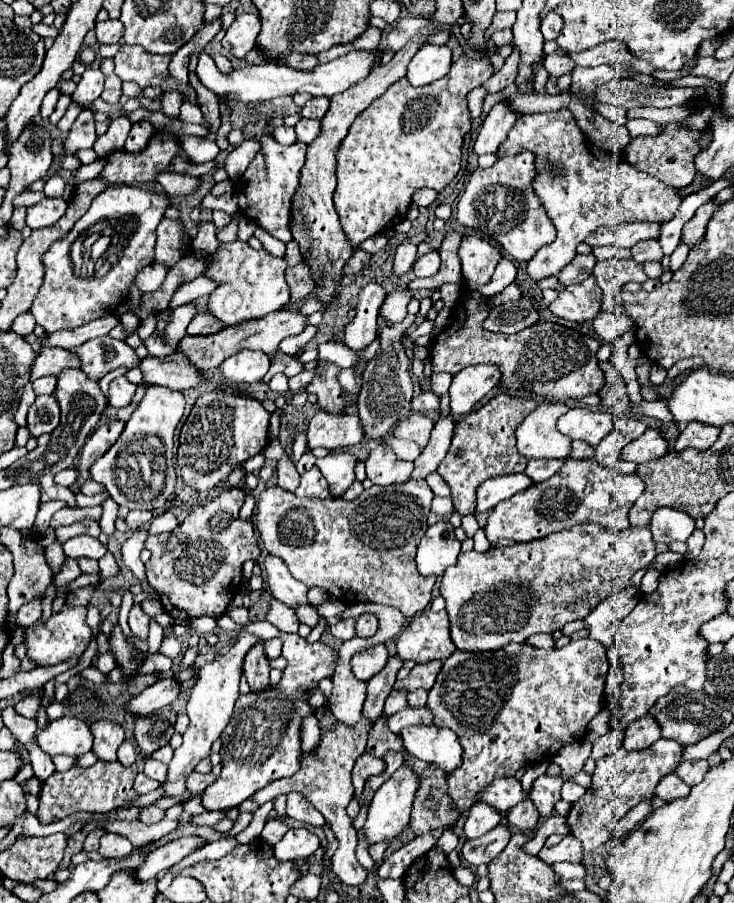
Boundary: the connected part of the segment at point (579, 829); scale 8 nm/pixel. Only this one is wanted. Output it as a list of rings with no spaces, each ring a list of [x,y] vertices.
[[[660,739],[652,747],[642,751],[626,751],[624,747],[612,755],[606,755],[596,761],[596,771],[592,775],[592,785],[586,793],[572,805],[568,813],[568,827],[570,833],[582,843],[584,851],[594,853],[606,843],[612,841],[612,833],[618,821],[638,803],[644,799],[654,797],[654,789],[662,775],[676,769],[680,763],[682,745],[670,739]]]

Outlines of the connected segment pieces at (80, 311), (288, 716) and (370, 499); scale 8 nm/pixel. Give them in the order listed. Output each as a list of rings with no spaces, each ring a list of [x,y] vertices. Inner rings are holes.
[[[120,185],[120,187],[108,187],[102,191],[90,205],[90,209],[74,223],[74,227],[56,243],[50,245],[50,249],[42,255],[44,263],[44,283],[34,297],[32,303],[32,315],[36,317],[36,323],[46,329],[46,333],[64,331],[64,329],[76,329],[82,327],[98,317],[104,317],[110,311],[116,311],[124,299],[130,281],[136,277],[136,273],[154,263],[154,243],[156,243],[156,225],[164,219],[166,209],[170,207],[170,195],[152,191],[150,187],[140,185]]]
[[[268,621],[250,623],[245,630],[258,635],[261,640],[282,637],[282,657],[288,661],[288,667],[284,669],[278,685],[270,685],[258,693],[248,691],[238,697],[234,715],[220,735],[222,775],[218,781],[208,785],[202,795],[202,805],[206,805],[210,811],[228,811],[232,807],[238,807],[268,783],[282,777],[292,777],[298,771],[302,759],[302,721],[308,715],[314,715],[314,707],[310,705],[308,697],[314,689],[318,689],[318,683],[324,677],[334,677],[340,659],[338,649],[332,645],[326,645],[322,641],[308,643],[298,633],[282,633]]]
[[[408,481],[400,485],[364,489],[364,493],[354,501],[344,499],[298,499],[294,493],[280,487],[268,487],[258,497],[256,525],[260,539],[268,553],[278,555],[288,565],[296,581],[302,581],[308,589],[320,587],[330,597],[352,605],[362,601],[390,605],[402,611],[404,617],[414,617],[430,603],[430,593],[436,577],[422,577],[416,569],[414,557],[422,533],[428,529],[430,501],[434,493],[428,483]]]

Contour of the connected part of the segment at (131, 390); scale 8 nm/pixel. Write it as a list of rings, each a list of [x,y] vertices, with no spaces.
[[[126,377],[114,379],[114,381],[110,383],[110,401],[108,401],[108,403],[110,403],[112,407],[126,407],[126,405],[132,401],[132,397],[134,397],[136,387],[138,387],[138,385],[130,383]]]

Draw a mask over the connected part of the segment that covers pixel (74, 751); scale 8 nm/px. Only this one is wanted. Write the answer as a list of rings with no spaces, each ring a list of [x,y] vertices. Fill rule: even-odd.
[[[60,717],[38,735],[38,745],[48,755],[80,757],[92,749],[92,743],[90,725],[78,717]]]

